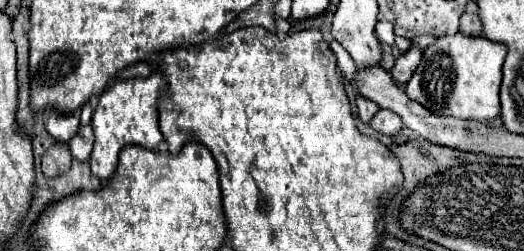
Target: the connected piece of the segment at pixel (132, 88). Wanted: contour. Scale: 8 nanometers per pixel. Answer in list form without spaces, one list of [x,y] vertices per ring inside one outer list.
[[[153,73],[149,77],[135,77],[127,81],[117,81],[111,85],[99,99],[99,105],[95,109],[95,115],[91,119],[91,127],[95,133],[95,145],[91,153],[91,171],[101,181],[107,181],[115,171],[119,151],[125,145],[143,145],[145,149],[157,149],[163,141],[161,129],[159,129],[159,103],[157,95],[165,89],[167,81],[161,73]]]

